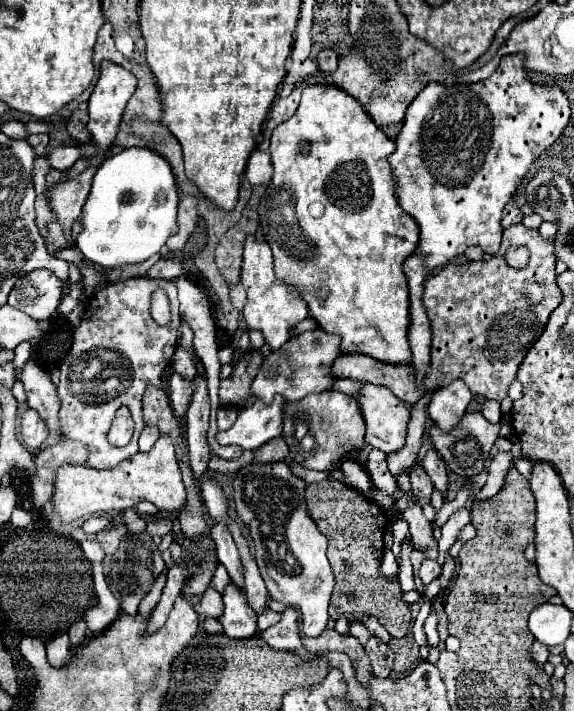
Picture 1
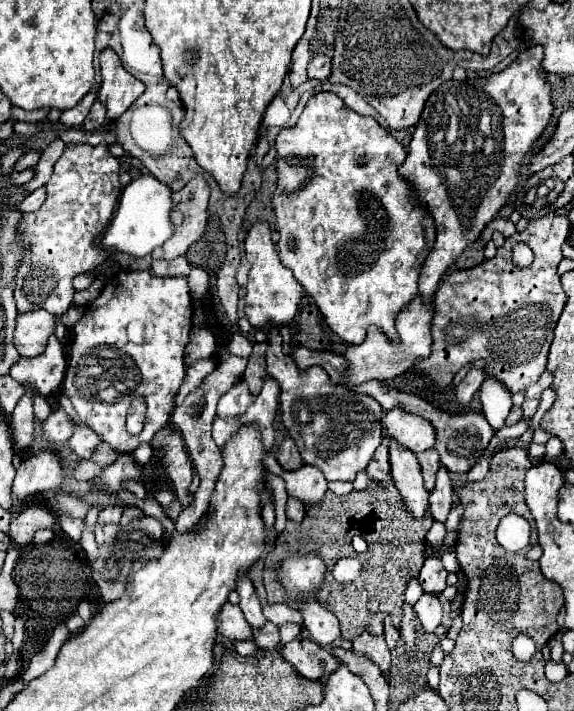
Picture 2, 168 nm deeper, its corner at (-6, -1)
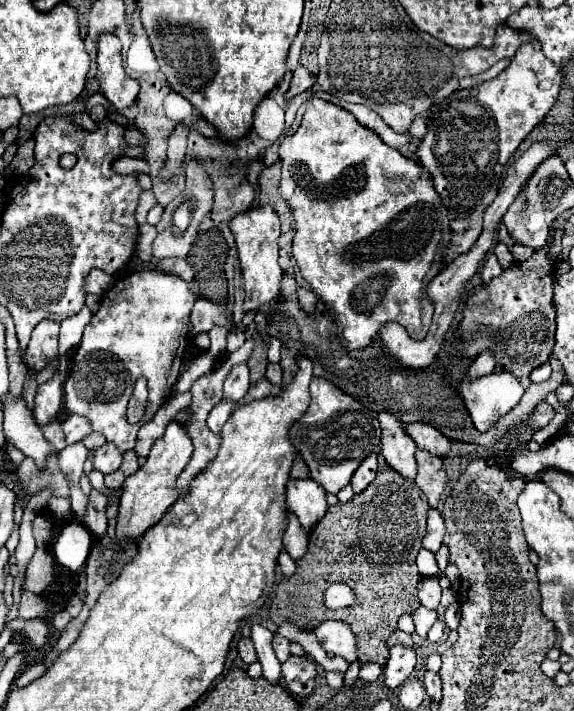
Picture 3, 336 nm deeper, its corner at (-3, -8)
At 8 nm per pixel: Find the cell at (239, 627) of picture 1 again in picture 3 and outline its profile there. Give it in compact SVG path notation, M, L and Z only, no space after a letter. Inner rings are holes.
M274 635L272 643L274 643L274 653L276 653L278 661L284 663L290 657L290 643L288 643L288 639L284 639L280 635Z

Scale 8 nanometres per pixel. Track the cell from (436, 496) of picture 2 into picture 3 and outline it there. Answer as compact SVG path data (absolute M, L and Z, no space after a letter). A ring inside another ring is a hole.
M430 509L428 529L426 529L426 535L422 539L422 547L436 553L440 549L440 545L442 545L442 537L444 537L444 519L442 519L438 509Z

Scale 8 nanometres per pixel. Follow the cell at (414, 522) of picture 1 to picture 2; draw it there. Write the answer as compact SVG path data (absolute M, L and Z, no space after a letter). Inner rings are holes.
M391 440L389 442L389 464L391 464L391 476L411 510L415 518L421 518L429 510L429 492L423 486L421 466L409 448L403 444Z

